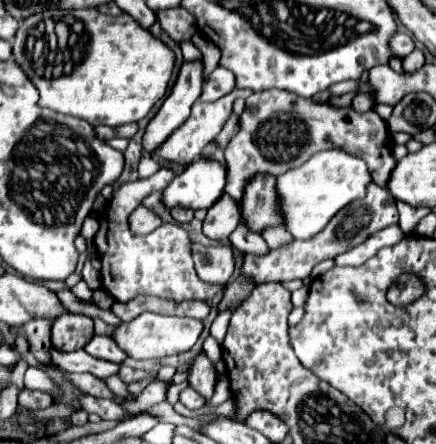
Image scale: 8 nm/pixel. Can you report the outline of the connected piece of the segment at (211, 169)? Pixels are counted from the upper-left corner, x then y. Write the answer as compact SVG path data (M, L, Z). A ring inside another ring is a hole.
M198 158L188 164L188 168L174 176L174 180L164 190L162 202L172 206L182 206L190 210L208 210L222 194L226 186L226 166L214 158Z

